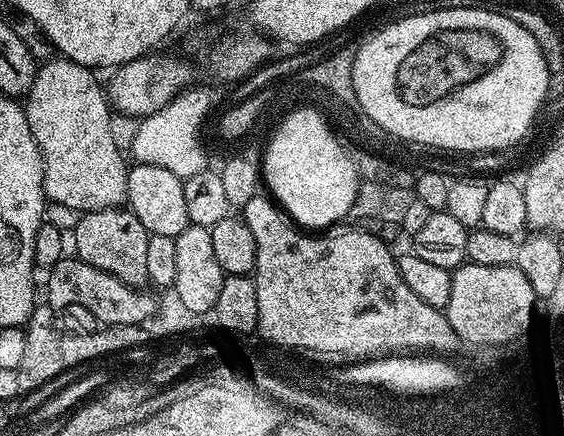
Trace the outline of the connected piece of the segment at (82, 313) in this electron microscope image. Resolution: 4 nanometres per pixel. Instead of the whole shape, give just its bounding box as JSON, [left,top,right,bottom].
[17,303,101,393]

